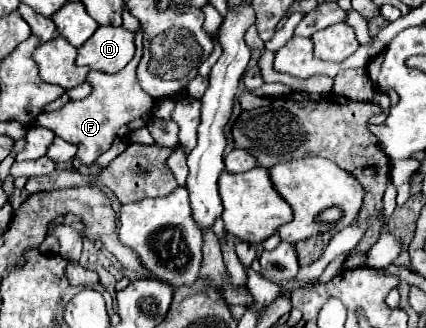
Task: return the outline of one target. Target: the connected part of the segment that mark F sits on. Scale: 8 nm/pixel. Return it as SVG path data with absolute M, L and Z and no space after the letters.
M141 28L135 32L135 46L137 46L137 52L135 52L133 60L121 72L105 74L105 72L91 70L87 74L87 82L93 88L91 94L83 100L69 100L57 112L39 114L33 128L41 126L41 128L53 130L59 138L63 138L79 148L77 158L83 164L93 164L105 150L109 150L109 146L113 144L115 138L127 136L127 134L147 126L147 122L151 120L153 110L155 110L155 100L141 90L137 76L135 76L135 70L141 60L141 52L143 52L143 30Z

